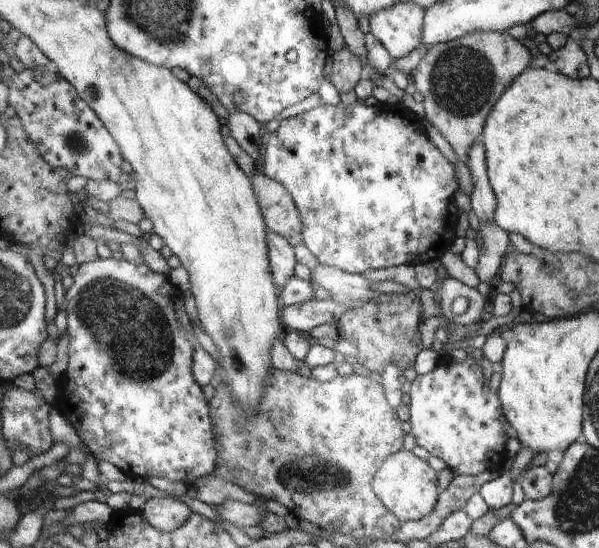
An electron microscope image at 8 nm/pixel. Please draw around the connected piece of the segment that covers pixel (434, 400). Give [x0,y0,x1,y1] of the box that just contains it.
[405,353,506,476]

